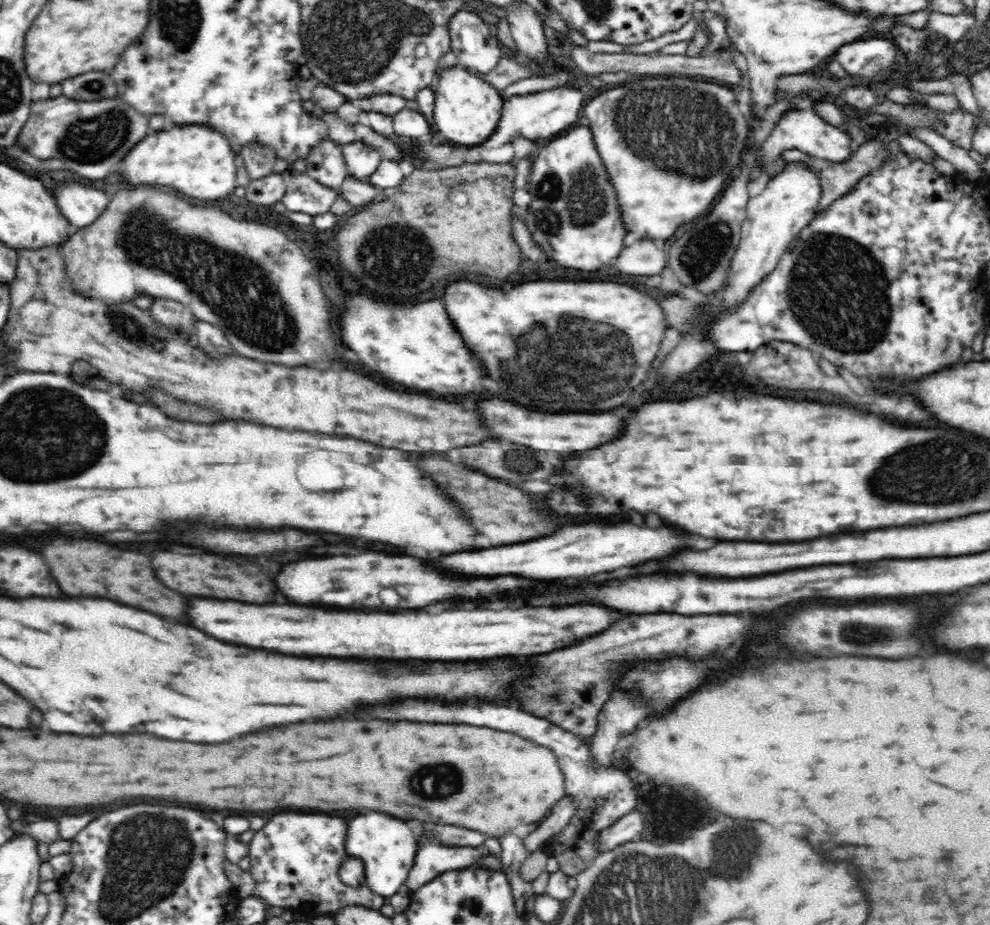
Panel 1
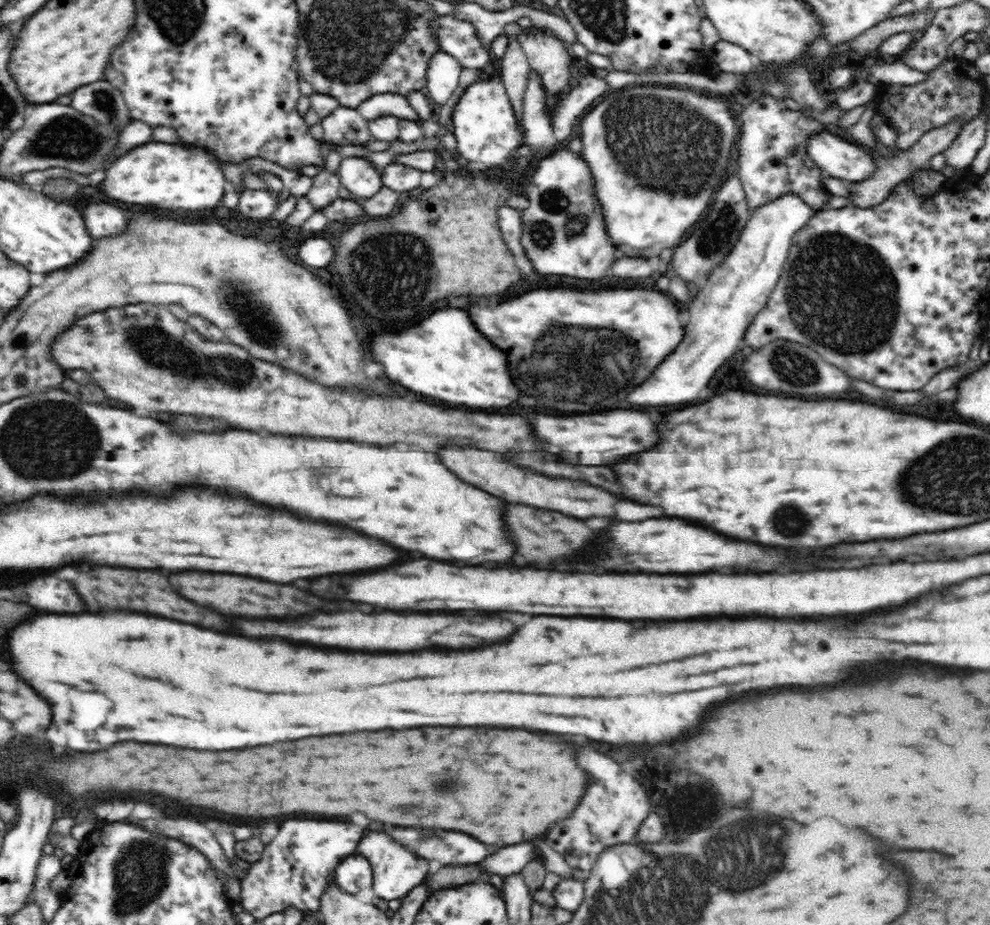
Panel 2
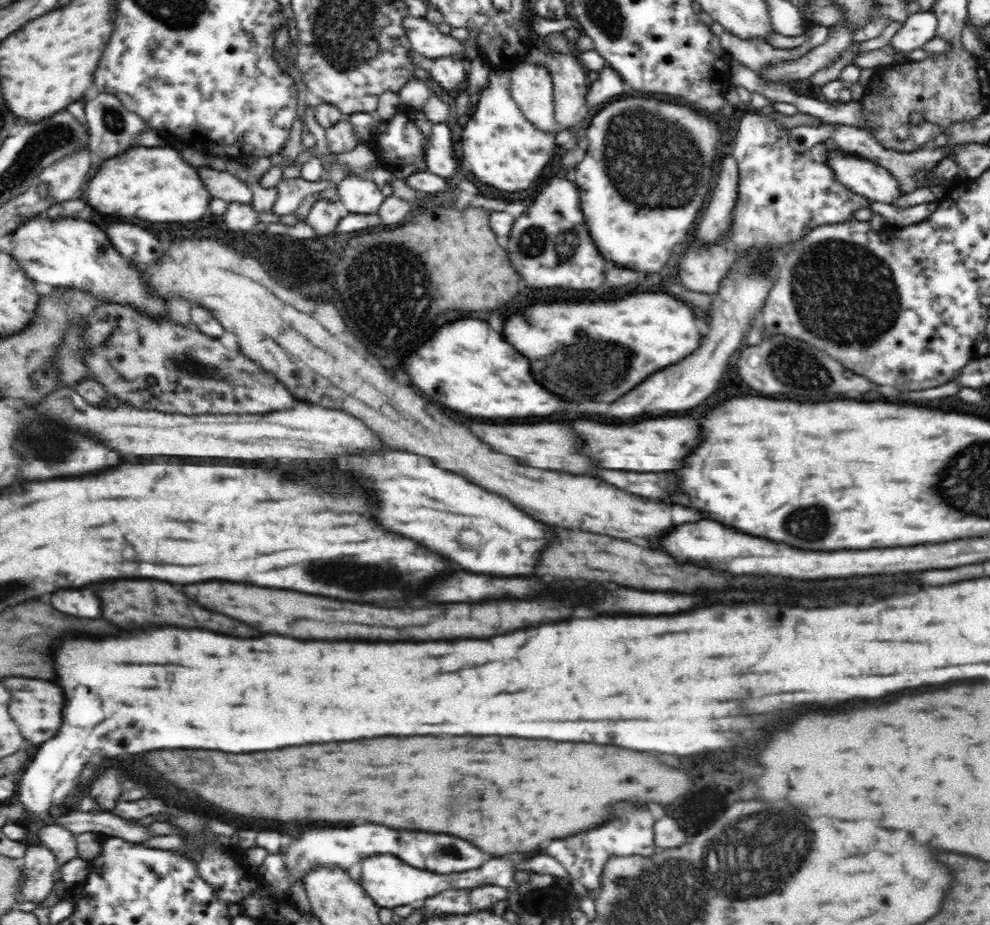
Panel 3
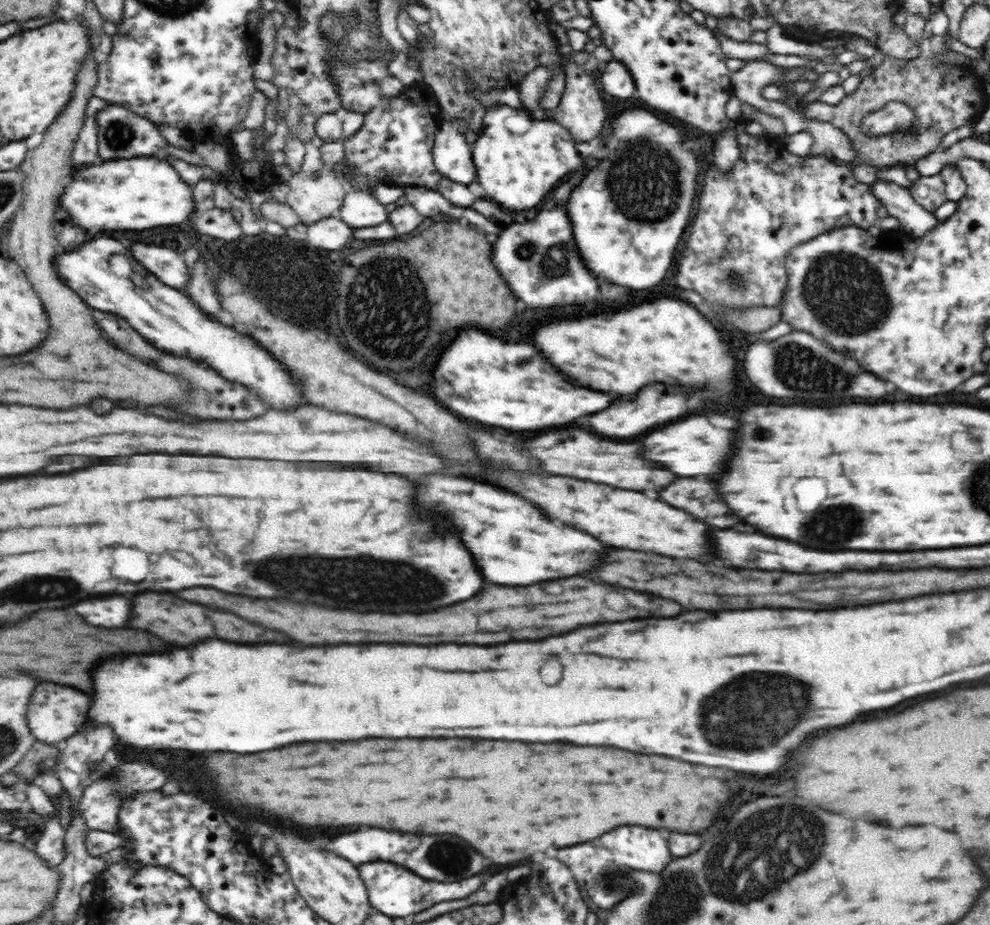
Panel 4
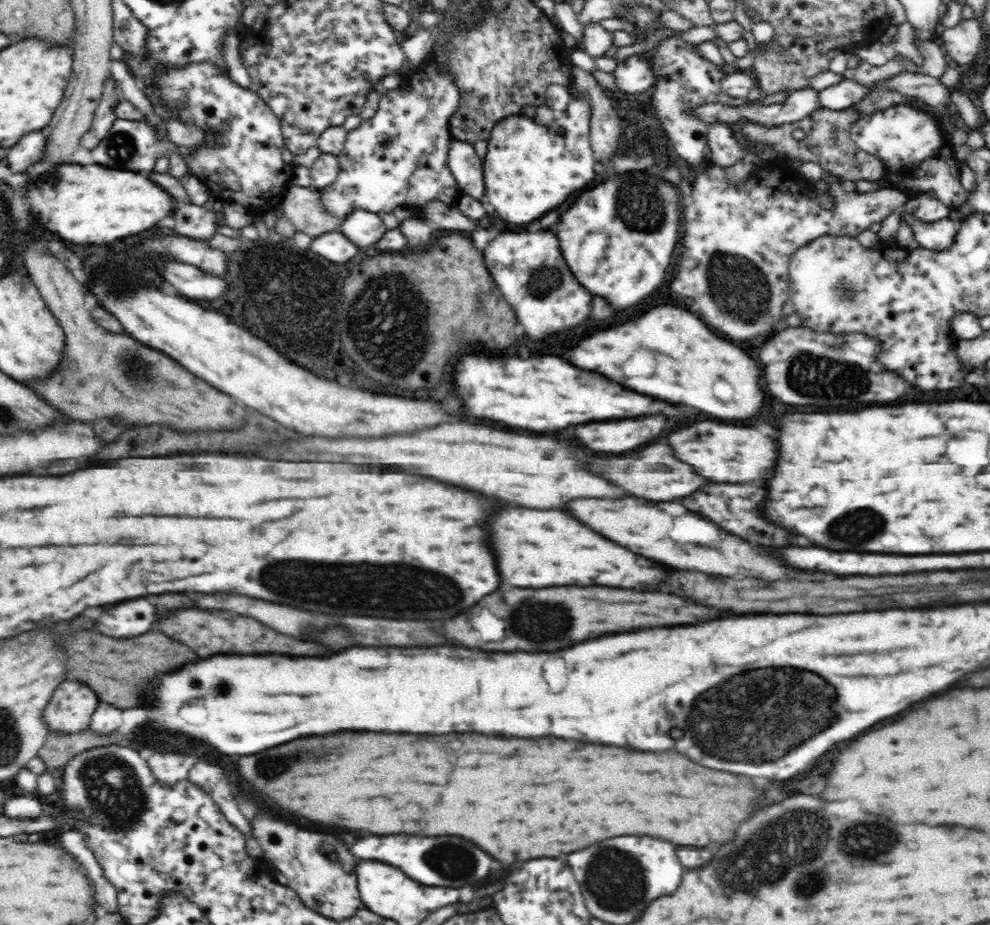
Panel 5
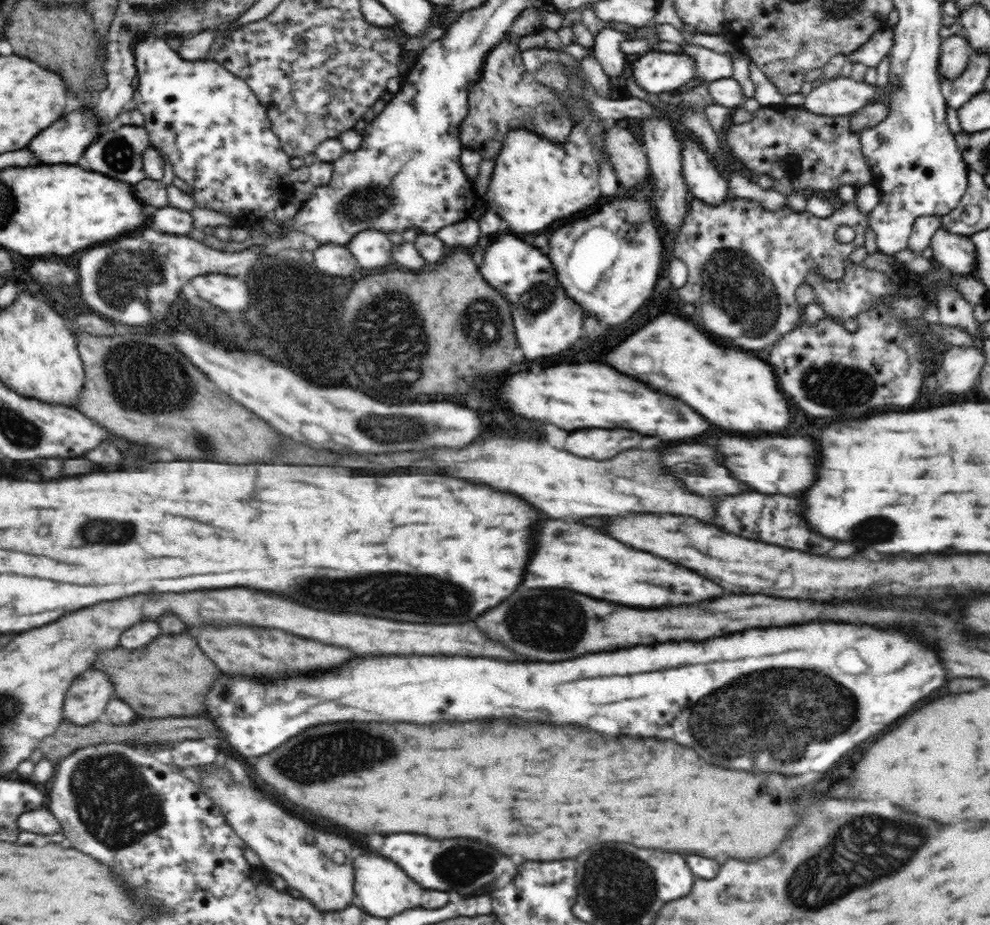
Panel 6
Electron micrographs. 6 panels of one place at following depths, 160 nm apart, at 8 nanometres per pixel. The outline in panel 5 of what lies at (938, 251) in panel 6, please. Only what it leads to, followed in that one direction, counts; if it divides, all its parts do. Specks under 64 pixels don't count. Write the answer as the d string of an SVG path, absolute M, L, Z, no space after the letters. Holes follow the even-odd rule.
M905 214L902 217L912 228L914 237L919 242L920 247L930 250L946 250L954 241L956 229L960 226L960 221L944 218L938 221L924 222Z

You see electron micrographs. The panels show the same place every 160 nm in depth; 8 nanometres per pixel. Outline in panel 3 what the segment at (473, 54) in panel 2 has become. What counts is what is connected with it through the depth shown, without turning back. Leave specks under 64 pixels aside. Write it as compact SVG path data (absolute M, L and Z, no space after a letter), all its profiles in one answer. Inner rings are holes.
M407 16L402 26L415 52L431 59L456 56L469 43L454 39L444 27L434 26L424 17Z

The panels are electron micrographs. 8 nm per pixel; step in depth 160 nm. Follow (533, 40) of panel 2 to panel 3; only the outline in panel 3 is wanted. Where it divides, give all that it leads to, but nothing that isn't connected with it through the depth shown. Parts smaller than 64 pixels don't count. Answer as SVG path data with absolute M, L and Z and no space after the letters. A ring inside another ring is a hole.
M534 45L528 50L528 56L526 56L524 62L534 65L544 65L544 67L550 69L550 73L552 73L555 117L564 130L580 128L580 126L584 126L590 120L591 111L588 103L586 103L586 88L588 88L586 75L588 73L575 54L564 55L551 50L551 53L546 55L546 53L542 53Z

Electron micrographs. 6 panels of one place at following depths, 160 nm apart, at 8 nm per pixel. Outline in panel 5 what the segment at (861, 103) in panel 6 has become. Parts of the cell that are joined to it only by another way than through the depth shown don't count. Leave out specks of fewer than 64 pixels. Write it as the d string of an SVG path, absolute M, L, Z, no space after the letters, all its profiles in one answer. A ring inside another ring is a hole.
M903 73L890 77L887 86L904 95L914 96L926 104L942 106L950 100L950 89L937 78L926 74ZM844 78L819 92L819 106L830 110L846 110L867 93L870 93L870 85L860 85L854 79Z

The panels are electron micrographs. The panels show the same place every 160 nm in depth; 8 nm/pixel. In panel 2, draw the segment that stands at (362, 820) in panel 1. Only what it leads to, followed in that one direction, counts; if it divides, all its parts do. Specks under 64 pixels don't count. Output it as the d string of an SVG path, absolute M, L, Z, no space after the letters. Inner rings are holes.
M370 832L368 836L364 836L356 852L370 863L373 872L373 891L375 896L382 900L401 900L414 886L422 884L422 880L426 880L428 876L427 860L406 852L406 848L402 848L396 840L382 832Z

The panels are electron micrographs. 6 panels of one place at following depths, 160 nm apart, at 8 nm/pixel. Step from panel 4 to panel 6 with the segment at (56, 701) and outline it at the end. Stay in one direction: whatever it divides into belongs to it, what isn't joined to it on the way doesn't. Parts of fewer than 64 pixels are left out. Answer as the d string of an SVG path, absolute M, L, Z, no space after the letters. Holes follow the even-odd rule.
M88 669L70 685L63 701L63 719L80 727L105 716L108 702L114 697L115 686L106 673Z

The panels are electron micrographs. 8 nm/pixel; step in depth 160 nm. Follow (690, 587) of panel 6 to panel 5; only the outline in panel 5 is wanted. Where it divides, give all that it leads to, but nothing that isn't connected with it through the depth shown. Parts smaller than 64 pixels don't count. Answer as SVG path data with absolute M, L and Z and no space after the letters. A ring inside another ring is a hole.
M506 506L492 518L490 538L498 556L502 582L512 586L548 588L558 584L602 584L610 588L638 588L638 592L664 592L660 584L664 566L610 542L566 512Z

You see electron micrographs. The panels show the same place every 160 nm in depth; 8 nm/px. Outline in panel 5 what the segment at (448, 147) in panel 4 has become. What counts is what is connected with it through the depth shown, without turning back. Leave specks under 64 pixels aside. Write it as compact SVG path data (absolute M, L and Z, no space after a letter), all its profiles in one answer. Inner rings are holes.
M452 138L448 148L448 167L460 190L480 201L485 195L485 182L482 159L476 155L474 145Z

